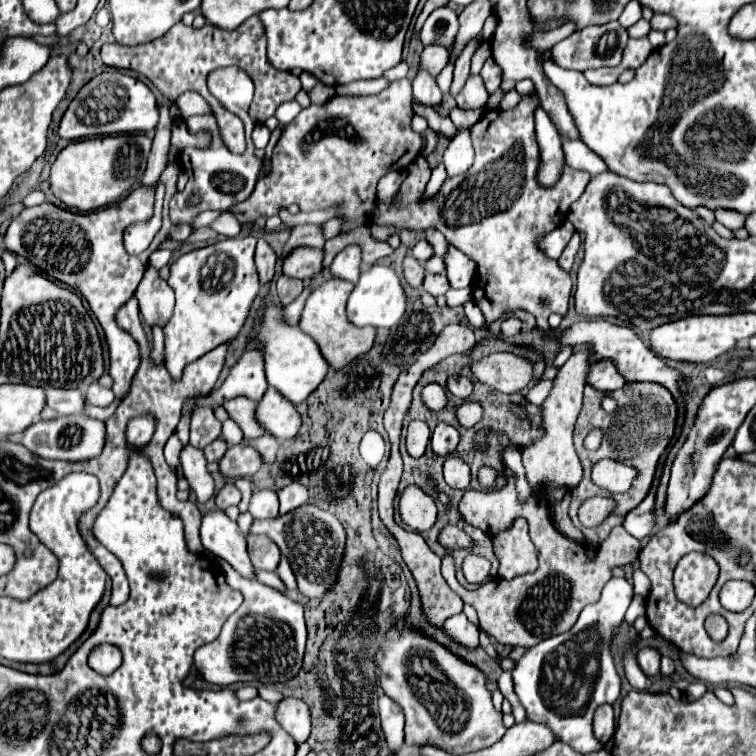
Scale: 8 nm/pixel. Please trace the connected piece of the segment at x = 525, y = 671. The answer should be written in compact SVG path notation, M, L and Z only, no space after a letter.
M612 578L598 602L588 604L578 622L564 634L542 640L532 646L514 666L514 690L526 708L528 720L546 724L562 742L572 746L576 752L588 754L604 750L606 746L592 734L592 720L580 714L592 714L592 706L616 702L620 696L620 676L614 668L612 642L618 634L618 626L632 602L632 584L626 578Z

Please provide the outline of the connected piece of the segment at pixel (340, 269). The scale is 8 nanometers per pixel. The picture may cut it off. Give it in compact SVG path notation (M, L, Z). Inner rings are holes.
M350 244L334 258L330 270L336 278L356 284L360 276L360 260L362 260L362 248L358 244Z

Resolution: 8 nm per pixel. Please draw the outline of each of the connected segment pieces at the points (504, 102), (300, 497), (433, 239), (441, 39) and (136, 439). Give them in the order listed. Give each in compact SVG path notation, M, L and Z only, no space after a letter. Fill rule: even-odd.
M508 90L508 92L504 92L498 106L500 106L500 110L508 110L508 108L514 108L518 102L520 102L520 94L516 94L516 90Z
M292 482L292 484L288 484L288 486L280 488L280 490L276 490L276 494L278 494L278 498L280 498L280 506L282 506L280 514L286 514L288 510L294 510L296 506L306 504L308 498L310 498L308 488L302 486L300 482Z
M434 229L426 230L425 235L428 242L432 244L436 255L444 257L447 252L447 247L449 245L445 236L440 231Z
M450 6L436 8L424 22L420 30L420 40L424 46L440 44L450 48L458 34L458 14Z
M138 416L128 422L128 432L126 432L128 444L140 448L140 446L148 444L148 438L152 438L152 434L154 434L154 418L152 416Z

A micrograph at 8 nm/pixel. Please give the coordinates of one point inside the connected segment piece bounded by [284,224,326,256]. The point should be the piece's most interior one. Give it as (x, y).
(312, 235)

